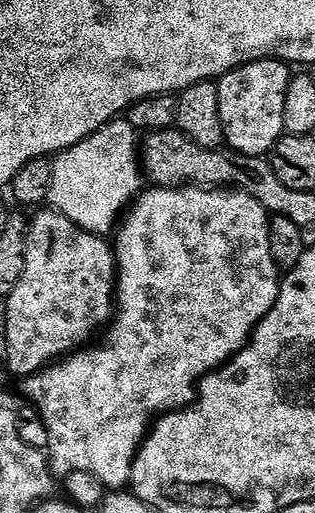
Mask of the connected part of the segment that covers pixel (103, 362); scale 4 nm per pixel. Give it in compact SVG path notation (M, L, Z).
M181 186L177 190L166 190L164 188L149 188L138 197L137 201L129 207L127 213L122 217L119 223L119 229L116 231L115 239L115 253L117 256L117 292L115 295L115 317L110 321L107 327L109 333L109 343L106 346L97 346L98 344L90 345L88 348L78 349L76 352L56 361L51 366L40 370L38 374L32 374L30 378L24 379L23 386L25 386L25 394L33 401L33 406L37 409L37 414L41 417L41 422L45 425L45 434L49 437L49 468L54 475L60 474L90 474L97 482L102 482L103 485L109 486L110 491L117 492L122 488L130 485L133 477L133 461L137 455L137 449L141 447L141 443L145 441L146 434L151 429L151 423L158 416L162 414L171 414L174 410L186 409L194 401L195 391L202 378L221 369L225 363L231 361L236 354L242 350L246 342L253 336L253 330L260 324L262 320L271 312L271 308L277 299L277 291L279 289L279 271L271 256L271 240L269 239L269 211L263 208L263 204L259 204L259 200L255 200L250 194L245 194L241 190L231 190L228 188L202 188L200 186Z

